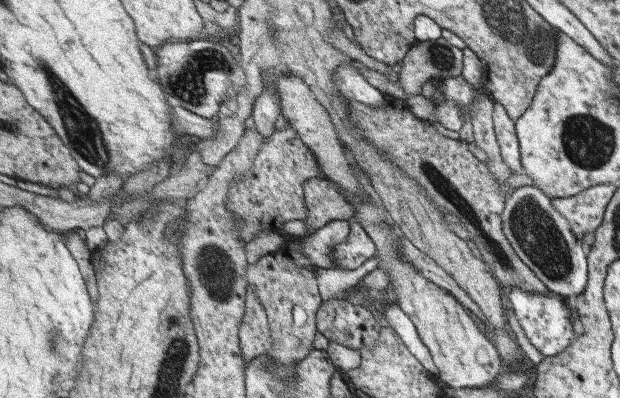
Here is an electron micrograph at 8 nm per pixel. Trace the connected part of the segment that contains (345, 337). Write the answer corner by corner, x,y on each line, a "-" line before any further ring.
338,297
322,300
318,310
314,312
314,319
314,326
318,333
321,333
330,342
350,349
368,349
369,347
376,346
374,342
378,338
378,332
382,329
368,309
360,305
348,303
348,301

